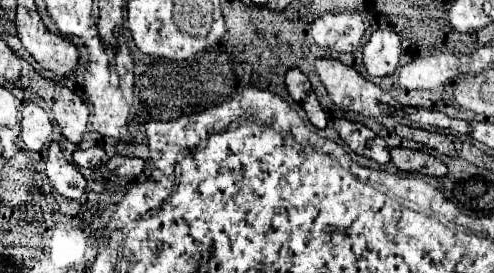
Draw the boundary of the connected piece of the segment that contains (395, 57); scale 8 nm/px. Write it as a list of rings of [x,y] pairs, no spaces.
[[[376,30],[362,50],[364,66],[370,76],[394,74],[400,60],[400,38],[392,30]]]

